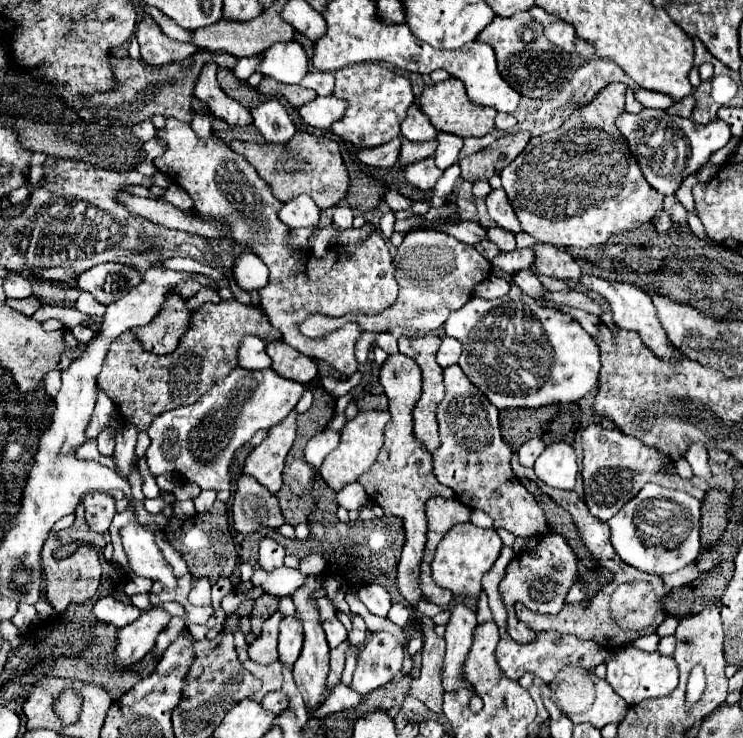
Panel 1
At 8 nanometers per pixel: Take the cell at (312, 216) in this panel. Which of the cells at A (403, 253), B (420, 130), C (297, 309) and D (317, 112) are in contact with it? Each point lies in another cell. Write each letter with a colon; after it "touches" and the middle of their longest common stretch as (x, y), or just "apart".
A: apart
B: apart
C: touches (282, 220)
D: apart

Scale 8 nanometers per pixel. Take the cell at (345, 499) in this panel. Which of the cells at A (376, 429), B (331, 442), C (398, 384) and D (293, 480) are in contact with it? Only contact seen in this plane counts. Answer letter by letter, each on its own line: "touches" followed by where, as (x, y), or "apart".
A: touches (346, 484)
B: apart
C: touches (364, 490)
D: apart

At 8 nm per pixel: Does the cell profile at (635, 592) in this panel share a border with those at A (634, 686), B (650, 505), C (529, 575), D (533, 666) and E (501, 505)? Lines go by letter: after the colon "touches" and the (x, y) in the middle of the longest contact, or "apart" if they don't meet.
A: touches (618, 647)
B: touches (622, 559)
C: touches (532, 610)
D: touches (576, 636)
E: touches (512, 468)

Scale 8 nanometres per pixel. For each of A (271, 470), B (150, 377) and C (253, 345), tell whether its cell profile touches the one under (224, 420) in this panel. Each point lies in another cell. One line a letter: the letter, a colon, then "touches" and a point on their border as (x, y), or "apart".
A: touches (281, 420)
B: touches (193, 402)
C: touches (252, 369)

